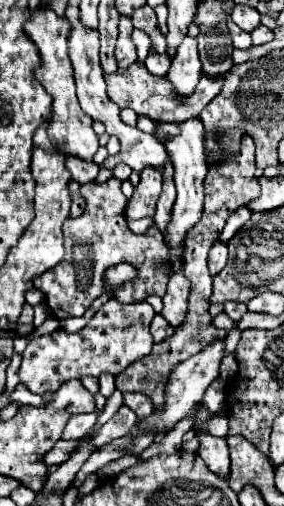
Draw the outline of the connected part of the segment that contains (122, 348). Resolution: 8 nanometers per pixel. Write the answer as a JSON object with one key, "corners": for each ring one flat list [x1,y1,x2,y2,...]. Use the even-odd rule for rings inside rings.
{"corners":[[108,300,80,332,70,334,66,330,56,330,52,334,30,340,26,352,22,354,22,366,18,372,20,382,26,384,34,394,46,394,56,392,60,384,70,378,98,378,102,372,118,376,130,364,142,360,152,352,154,340,148,330,152,318,154,308,148,302,120,304,118,300]]}

